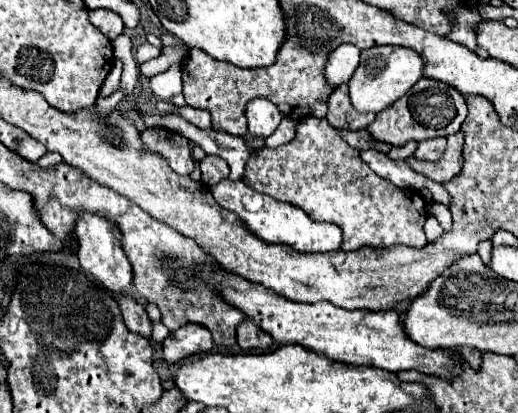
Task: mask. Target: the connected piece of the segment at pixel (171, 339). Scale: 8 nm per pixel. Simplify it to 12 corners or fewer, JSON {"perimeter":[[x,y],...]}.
{"perimeter":[[188,324],[164,340],[164,358],[174,364],[210,352],[212,332]]}

